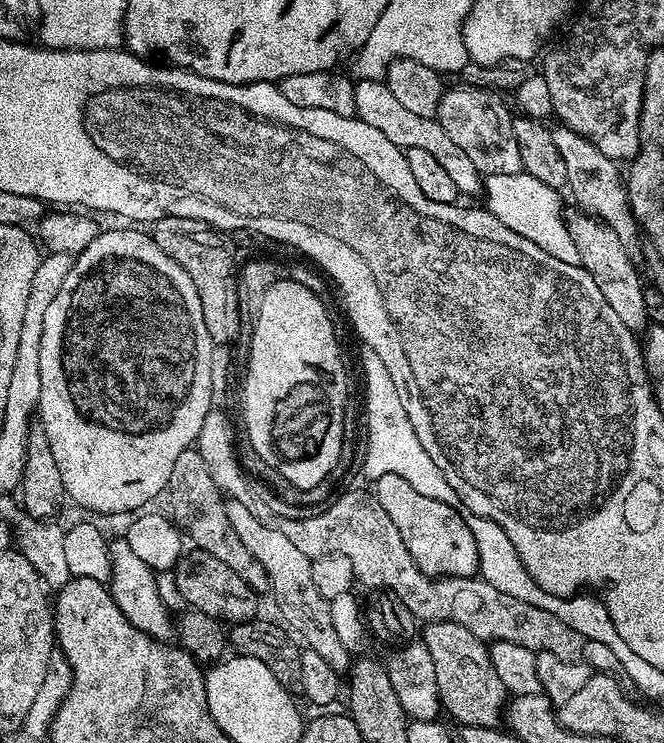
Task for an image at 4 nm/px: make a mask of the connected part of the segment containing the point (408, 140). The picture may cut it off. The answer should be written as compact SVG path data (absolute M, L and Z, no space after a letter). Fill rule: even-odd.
M356 80L356 93L354 94L354 106L356 107L356 119L366 122L366 126L374 126L374 130L382 130L394 146L405 150L426 150L433 155L442 165L442 170L458 186L461 197L480 196L484 191L484 180L478 166L470 162L470 157L458 147L458 142L450 139L450 134L442 130L440 121L435 118L422 118L410 110L404 109L390 94L387 83L378 80Z

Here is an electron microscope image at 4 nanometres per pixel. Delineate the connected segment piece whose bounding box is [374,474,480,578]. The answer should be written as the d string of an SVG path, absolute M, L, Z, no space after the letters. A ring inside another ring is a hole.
M382 474L374 482L376 501L394 518L394 526L398 526L398 534L402 534L402 542L406 542L406 550L410 550L410 558L426 573L439 578L441 576L474 576L480 571L480 555L474 542L474 534L470 534L470 526L466 526L464 512L459 507L441 500L430 498L426 494L418 494L406 478L398 474Z

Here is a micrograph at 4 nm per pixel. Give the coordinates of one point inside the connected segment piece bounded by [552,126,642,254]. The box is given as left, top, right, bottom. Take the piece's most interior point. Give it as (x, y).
(598, 186)

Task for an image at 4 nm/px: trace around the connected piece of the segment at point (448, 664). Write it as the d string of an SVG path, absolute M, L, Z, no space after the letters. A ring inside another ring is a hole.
M428 622L423 625L422 634L423 630L422 642L434 658L443 711L449 712L460 726L497 727L496 719L499 716L501 719L506 712L506 693L494 674L489 645L457 624Z

